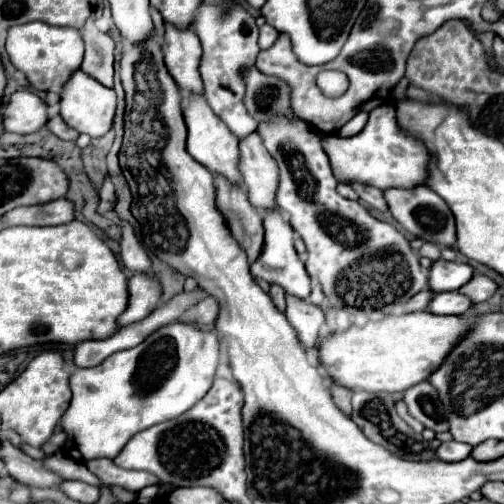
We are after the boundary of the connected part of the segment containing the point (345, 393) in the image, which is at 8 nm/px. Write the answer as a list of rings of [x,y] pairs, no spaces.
[[[331,386],[331,396],[333,396],[333,402],[335,402],[335,406],[343,412],[343,414],[347,414],[347,416],[351,416],[351,390],[343,390],[341,386]]]

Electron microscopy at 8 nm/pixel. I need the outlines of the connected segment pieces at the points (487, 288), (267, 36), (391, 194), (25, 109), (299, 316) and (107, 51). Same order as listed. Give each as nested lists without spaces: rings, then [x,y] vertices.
[[[473,276],[465,286],[459,288],[459,292],[467,298],[471,298],[473,304],[489,300],[491,294],[497,290],[497,284],[493,280],[489,280],[487,276]]]
[[[263,24],[259,30],[261,30],[261,34],[259,34],[259,48],[265,50],[265,48],[269,48],[277,40],[279,32],[273,26],[269,26],[269,24]]]
[[[419,186],[415,190],[385,190],[385,198],[391,210],[391,216],[413,236],[421,238],[423,242],[433,242],[441,248],[453,248],[457,242],[457,232],[455,232],[455,218],[453,212],[449,210],[447,202],[435,194],[431,188]]]
[[[31,90],[15,92],[5,112],[5,130],[15,134],[35,134],[49,122],[49,106]]]
[[[285,292],[285,300],[287,300],[285,316],[287,316],[289,324],[297,330],[299,338],[307,346],[315,346],[319,340],[319,328],[325,322],[321,308],[307,302],[307,300],[299,300],[287,292]]]
[[[89,20],[81,28],[81,36],[85,40],[85,60],[83,60],[83,72],[101,82],[107,88],[113,88],[113,50],[115,44],[109,34],[103,34],[95,28],[93,20]]]

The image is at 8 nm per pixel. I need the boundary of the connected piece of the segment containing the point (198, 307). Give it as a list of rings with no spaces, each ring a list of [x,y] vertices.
[[[207,296],[203,300],[199,300],[199,304],[195,304],[195,318],[199,326],[209,326],[215,322],[217,314],[219,314],[219,306],[215,304],[215,298]]]

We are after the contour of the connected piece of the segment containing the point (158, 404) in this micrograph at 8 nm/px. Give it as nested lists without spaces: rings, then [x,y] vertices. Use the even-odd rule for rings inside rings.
[[[171,324],[135,348],[105,358],[95,368],[75,368],[69,384],[73,400],[61,418],[67,432],[63,452],[73,460],[113,460],[141,430],[177,418],[211,388],[219,362],[219,338],[197,324]]]

